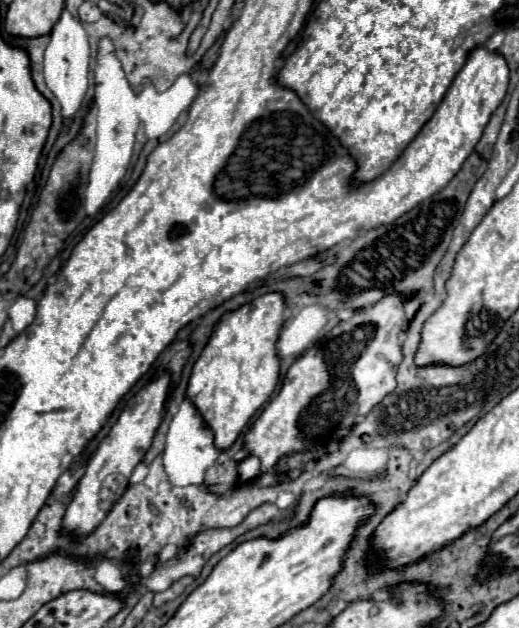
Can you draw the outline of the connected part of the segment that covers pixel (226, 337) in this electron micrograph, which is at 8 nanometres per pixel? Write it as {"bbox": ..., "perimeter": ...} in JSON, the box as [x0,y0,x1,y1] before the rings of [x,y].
{"bbox":[186,292,284,450],"perimeter":[[[278,292],[264,294],[236,312],[226,312],[216,324],[200,358],[192,366],[186,398],[192,400],[204,424],[214,432],[218,450],[228,450],[250,418],[272,396],[280,360],[276,356],[276,338],[284,320],[284,296]]]}

